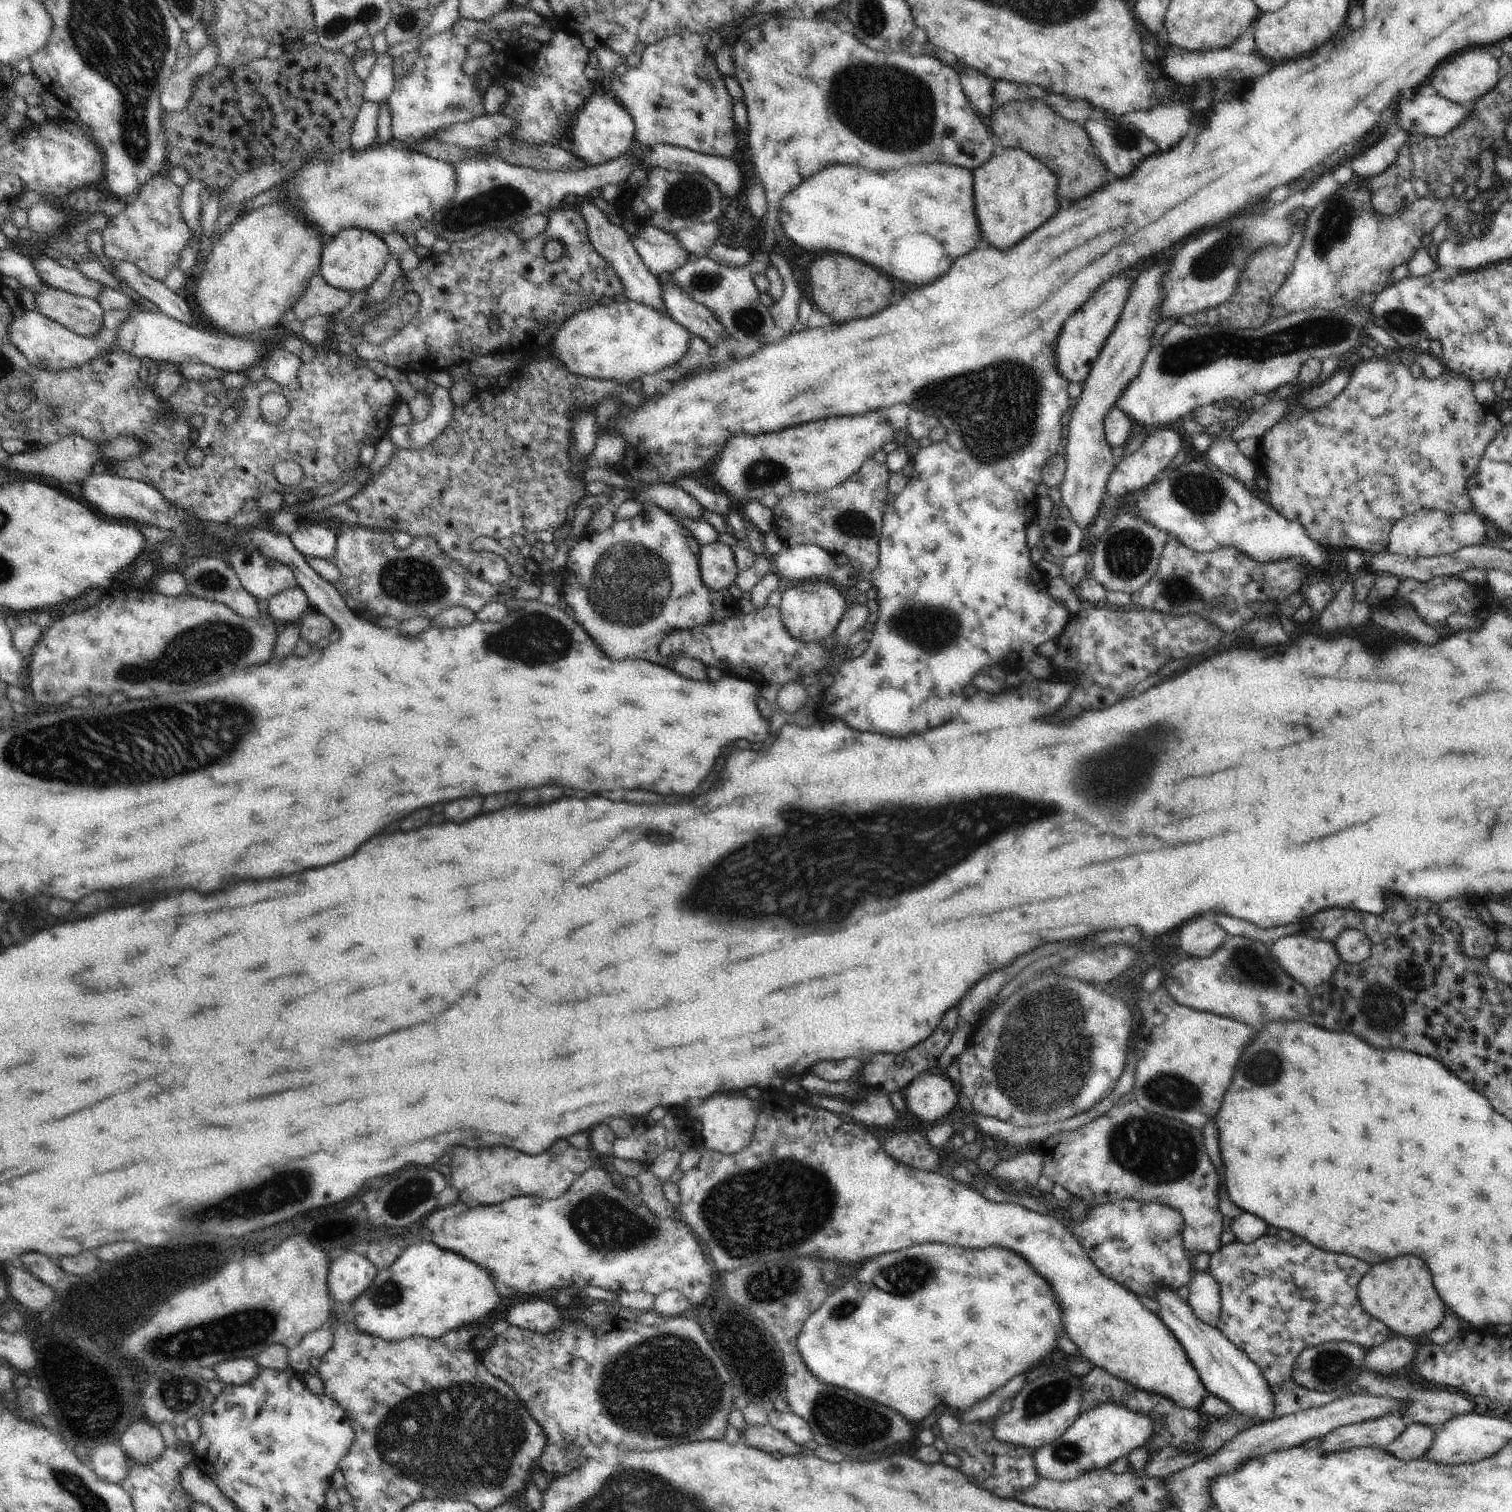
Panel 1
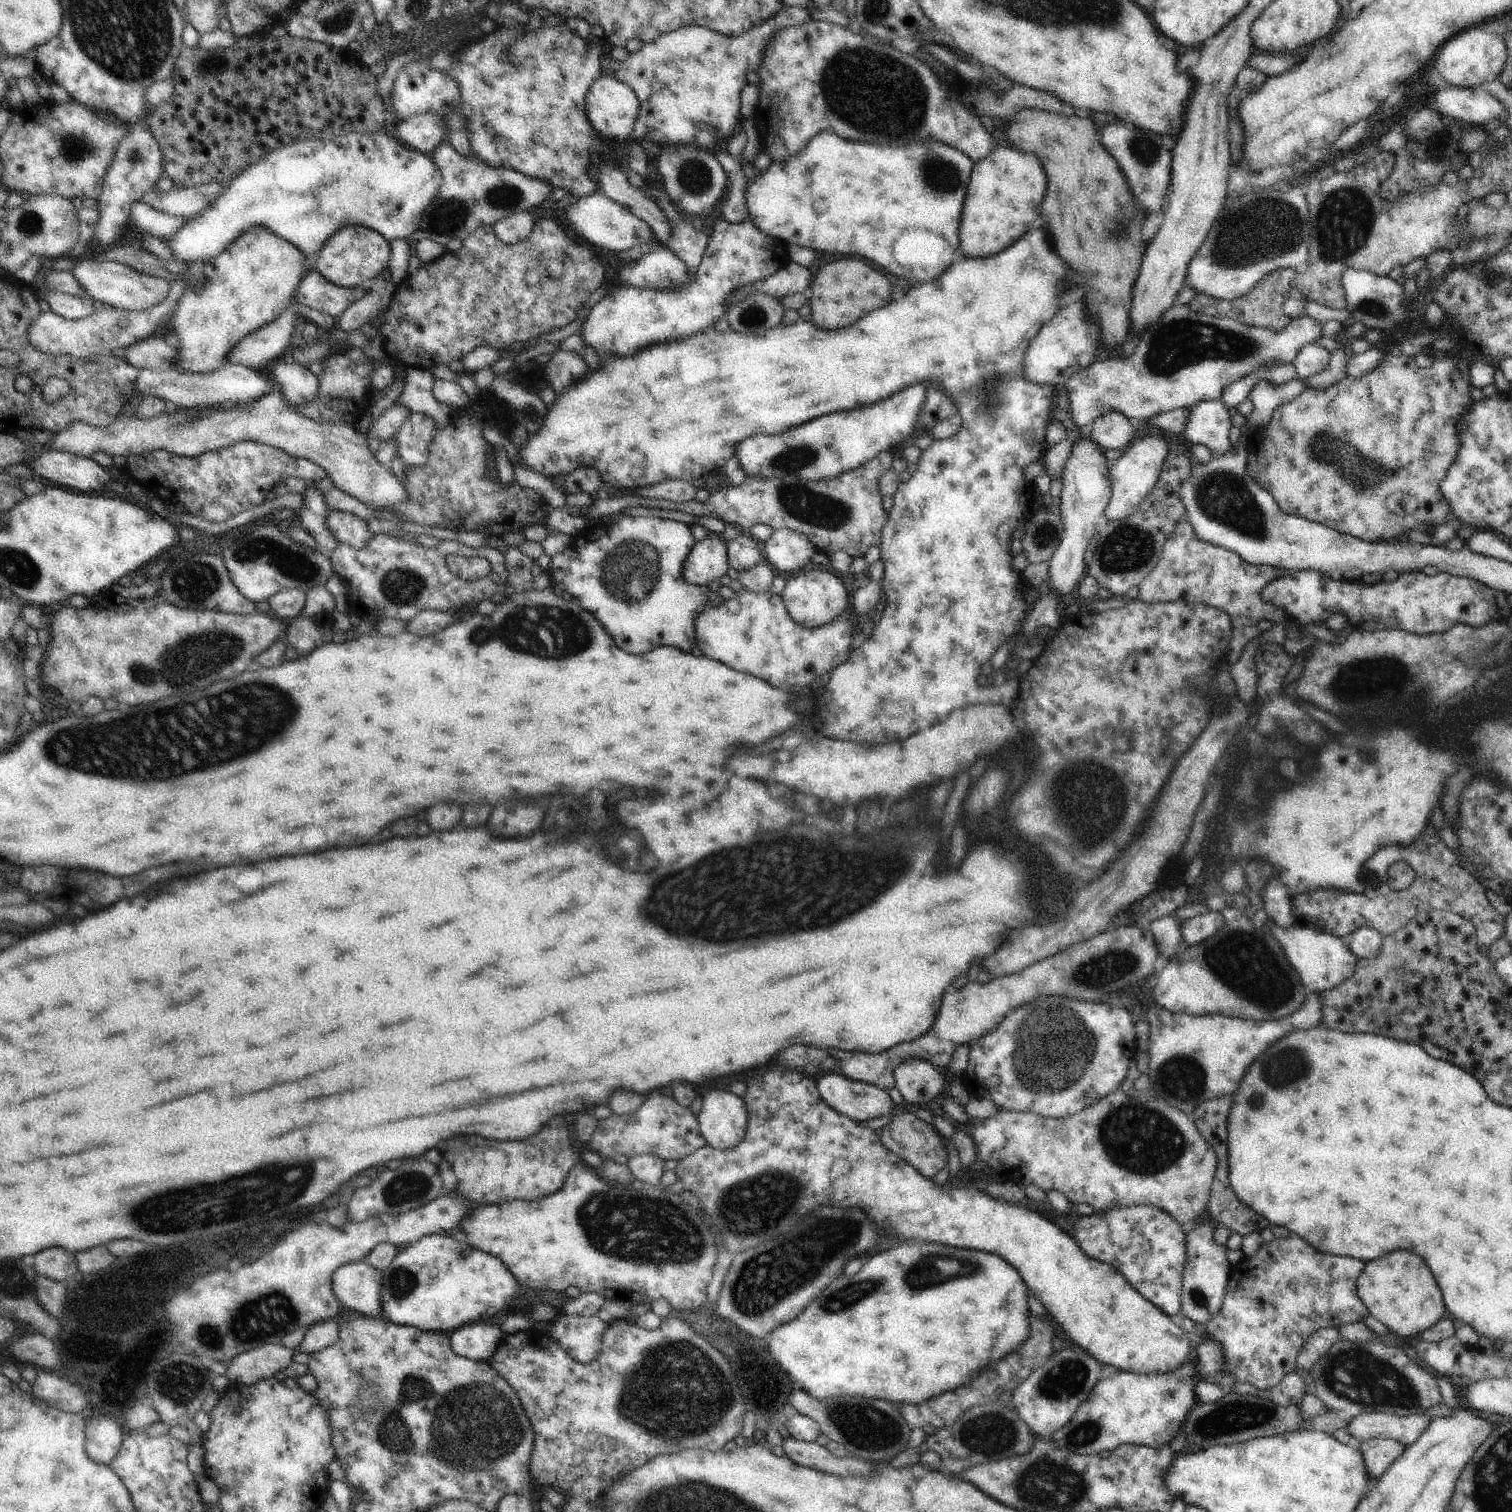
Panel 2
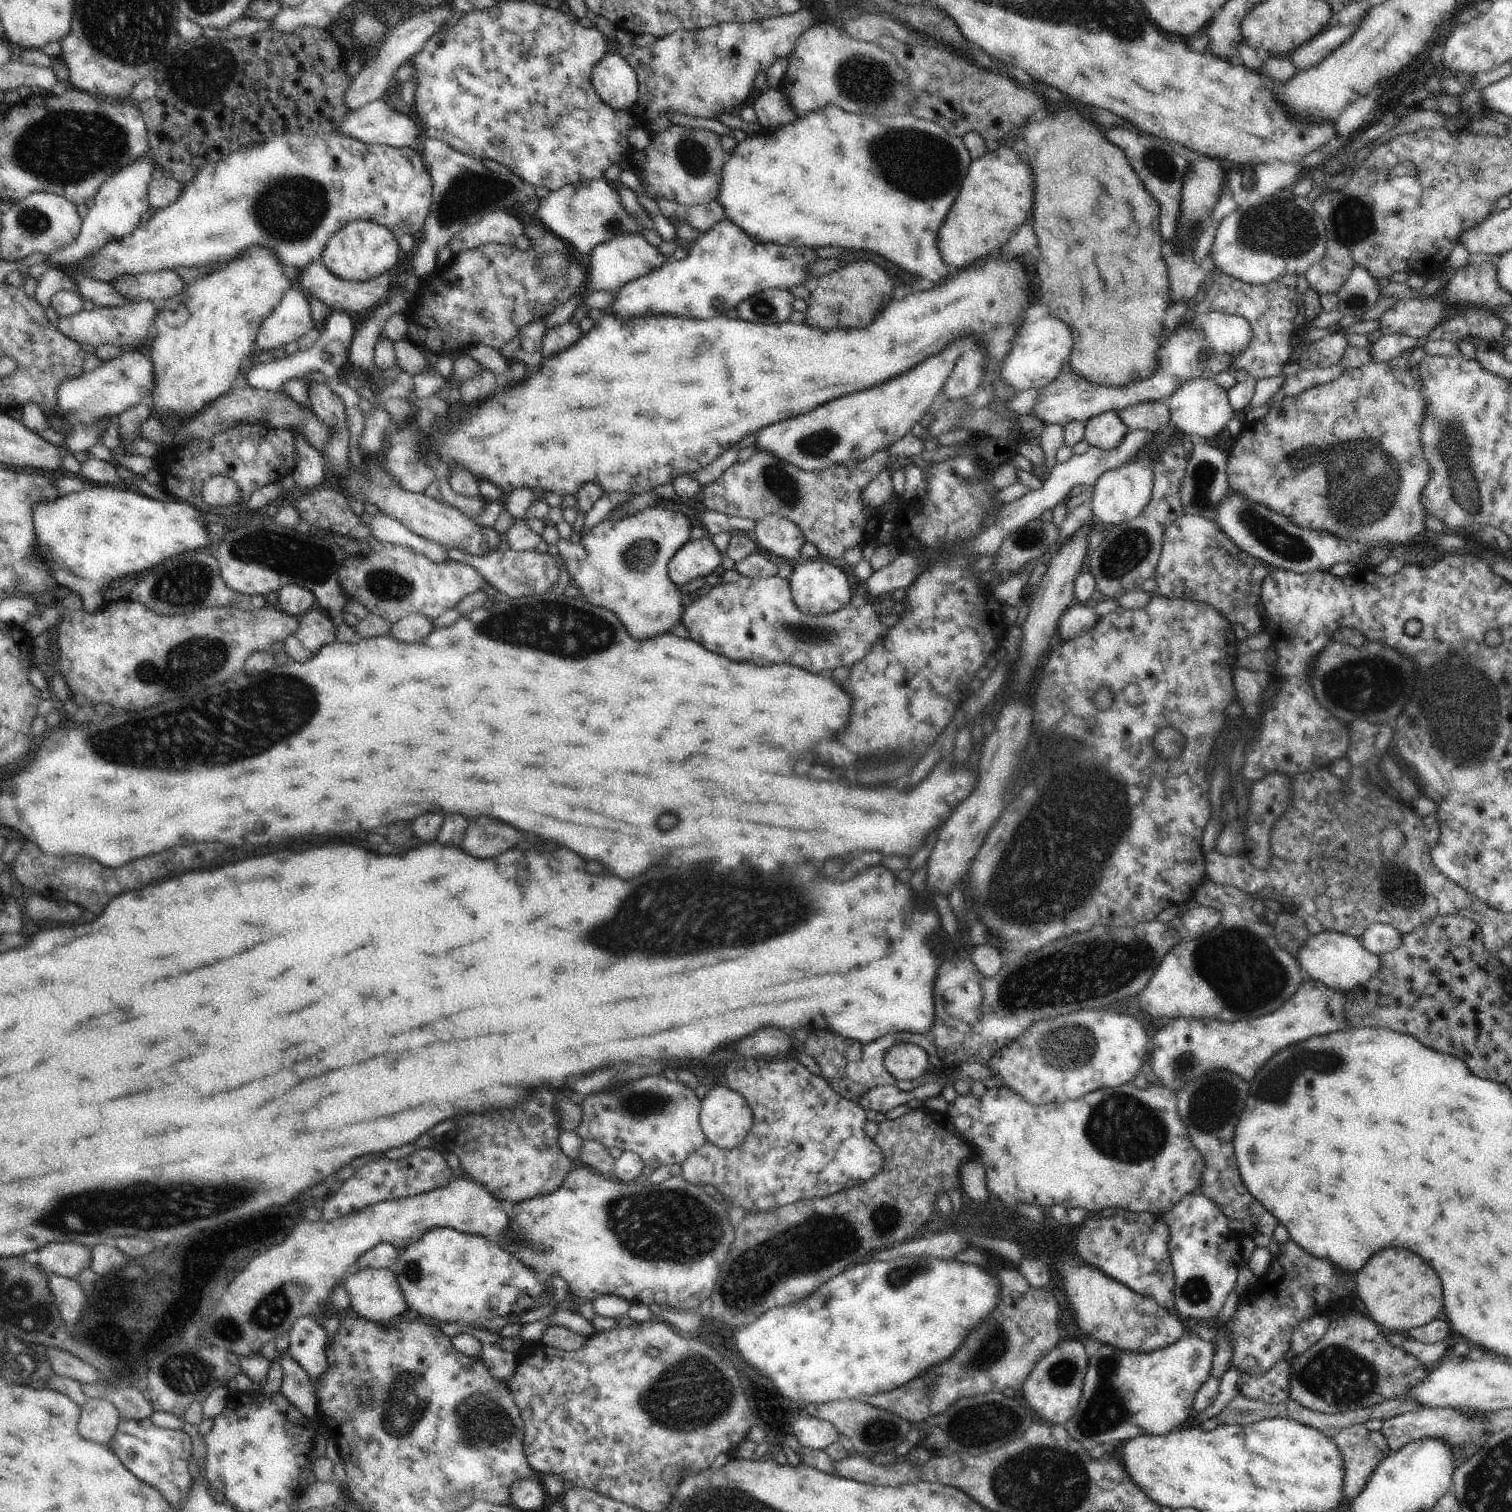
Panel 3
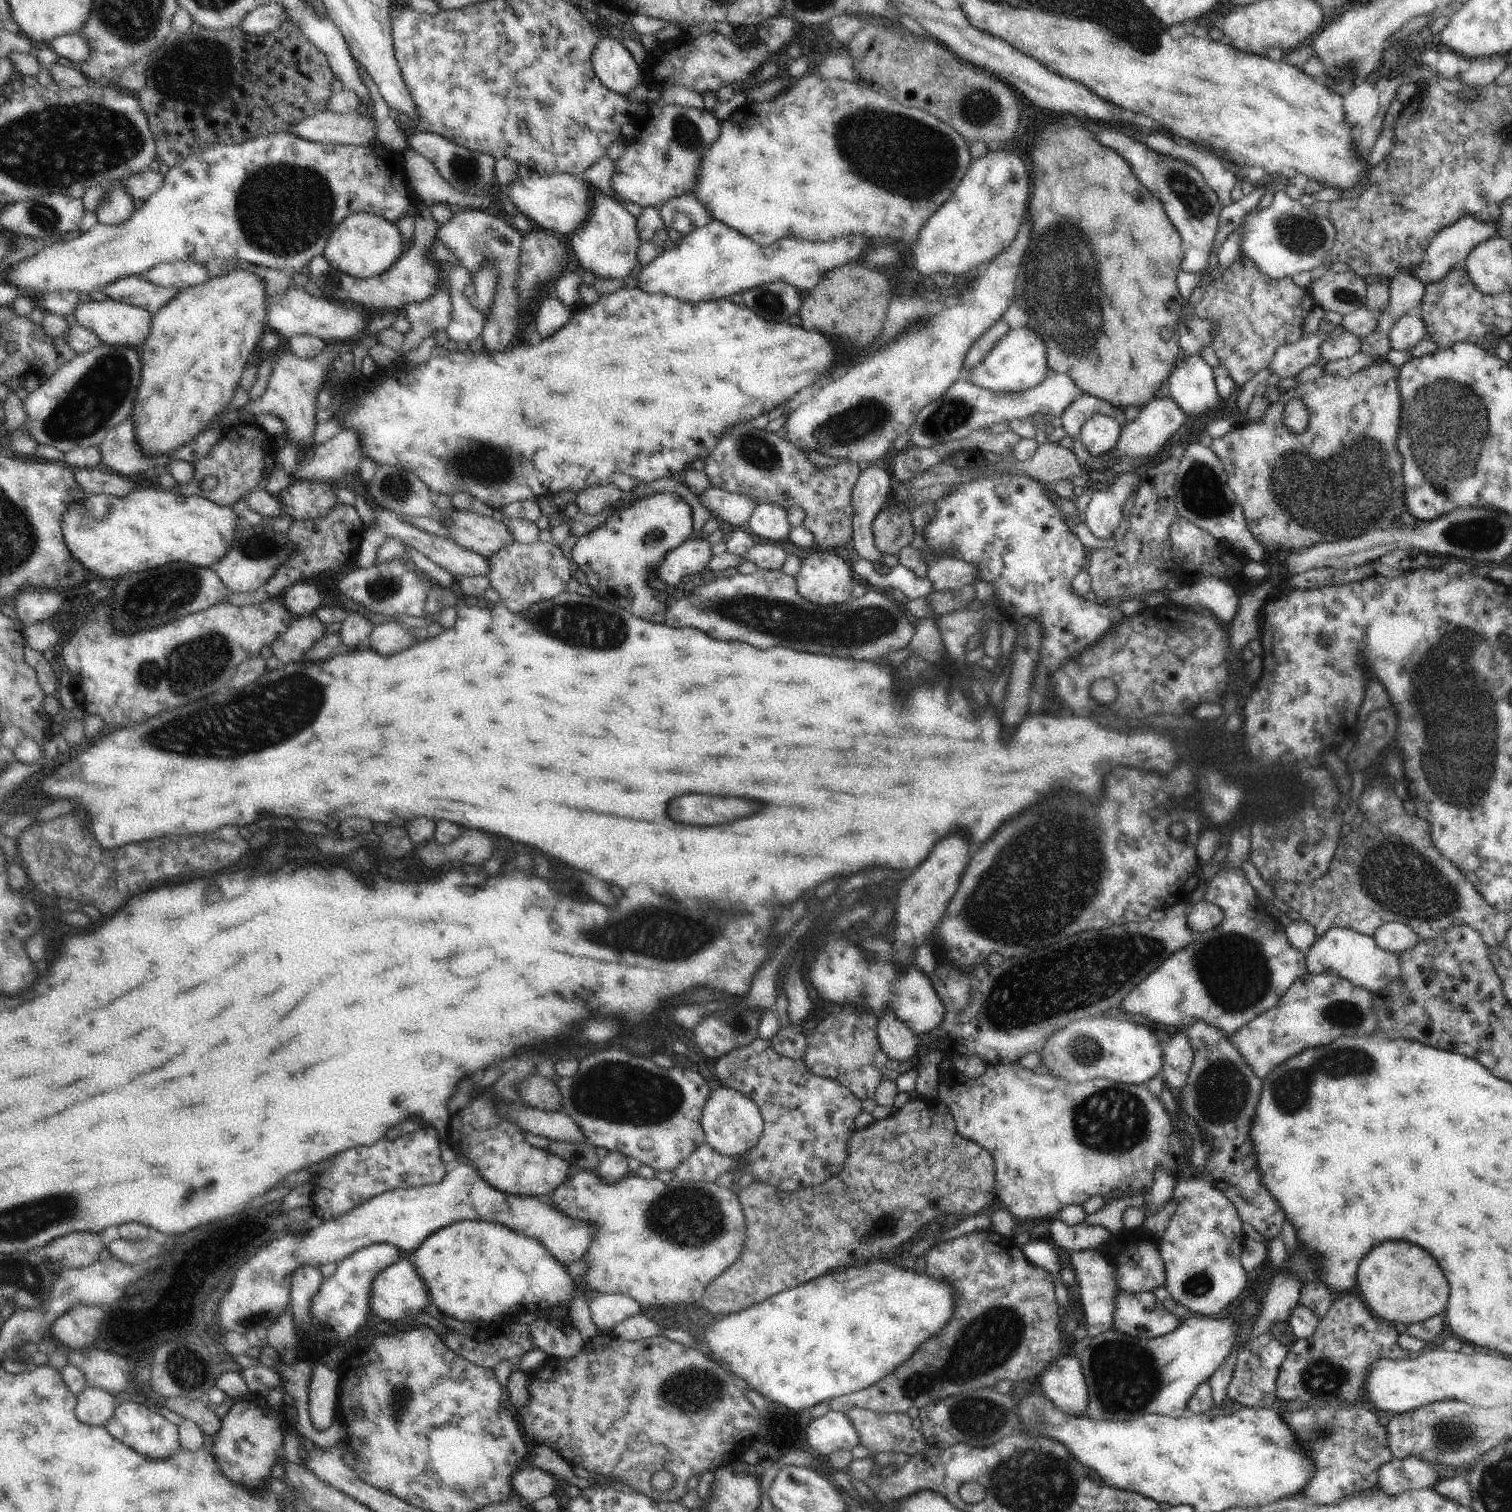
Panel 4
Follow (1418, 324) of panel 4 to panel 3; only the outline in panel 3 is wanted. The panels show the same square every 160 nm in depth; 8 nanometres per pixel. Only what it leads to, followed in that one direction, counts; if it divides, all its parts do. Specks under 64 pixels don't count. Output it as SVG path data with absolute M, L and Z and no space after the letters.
M1400 333L1385 334L1371 344L1371 360L1374 363L1387 363L1393 358L1407 355L1408 352L1422 344L1423 341Z

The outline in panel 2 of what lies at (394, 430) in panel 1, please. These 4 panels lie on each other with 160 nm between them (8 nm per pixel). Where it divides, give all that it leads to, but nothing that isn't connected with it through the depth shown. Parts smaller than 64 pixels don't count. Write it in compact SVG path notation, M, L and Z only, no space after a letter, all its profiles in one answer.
M414 412L396 432L398 455L404 466L425 465L429 455L429 444L437 431L438 424L429 414Z

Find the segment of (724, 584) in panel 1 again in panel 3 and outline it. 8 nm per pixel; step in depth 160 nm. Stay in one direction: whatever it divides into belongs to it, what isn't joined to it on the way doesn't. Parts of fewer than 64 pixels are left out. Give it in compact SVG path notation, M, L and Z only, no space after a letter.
M710 536L689 541L669 563L668 575L678 587L715 573L723 564L722 554Z

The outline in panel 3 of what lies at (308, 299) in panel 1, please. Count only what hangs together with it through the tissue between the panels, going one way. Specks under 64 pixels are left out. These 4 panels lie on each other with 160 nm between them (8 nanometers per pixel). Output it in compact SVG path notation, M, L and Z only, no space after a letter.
M322 261L311 262L306 268L300 288L309 300L316 298L322 304L330 307L332 311L344 311L345 313L356 312L356 314L372 312L374 308L382 304L389 297L389 292L393 287L390 286L388 273L382 273L367 281L347 281L340 277L334 276L323 264Z

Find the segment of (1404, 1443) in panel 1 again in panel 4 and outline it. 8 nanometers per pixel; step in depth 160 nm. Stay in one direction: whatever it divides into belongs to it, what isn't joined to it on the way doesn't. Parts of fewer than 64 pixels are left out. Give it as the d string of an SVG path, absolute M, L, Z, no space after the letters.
M1364 1401L1352 1405L1318 1405L1315 1409L1286 1411L1282 1416L1297 1436L1301 1449L1315 1460L1315 1477L1302 1492L1315 1503L1338 1504L1342 1499L1370 1490L1377 1483L1381 1466L1393 1459L1387 1427L1378 1422L1374 1408Z

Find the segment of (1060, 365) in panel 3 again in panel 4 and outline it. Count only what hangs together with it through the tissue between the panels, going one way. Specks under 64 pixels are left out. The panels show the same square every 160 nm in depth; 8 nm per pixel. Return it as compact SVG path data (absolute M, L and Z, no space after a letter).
M1028 325L1019 329L1010 329L996 348L976 367L970 371L970 382L994 392L1017 393L1033 389L1040 384L1050 372L1047 363L1047 346L1045 340L1038 336Z

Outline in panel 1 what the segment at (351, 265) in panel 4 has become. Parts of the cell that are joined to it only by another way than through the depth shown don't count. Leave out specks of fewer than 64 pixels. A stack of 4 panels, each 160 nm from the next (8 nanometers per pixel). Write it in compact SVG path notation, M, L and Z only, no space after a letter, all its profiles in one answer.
M352 227L341 230L334 238L325 242L319 273L334 288L354 294L366 291L374 284L389 256L389 248L378 234L368 229Z

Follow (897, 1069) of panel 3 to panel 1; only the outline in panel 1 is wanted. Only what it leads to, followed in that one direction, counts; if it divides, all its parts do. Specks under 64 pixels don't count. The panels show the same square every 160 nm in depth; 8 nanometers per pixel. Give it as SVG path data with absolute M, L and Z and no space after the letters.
M926 1072L918 1075L902 1095L912 1113L934 1125L958 1106L959 1092L951 1079Z

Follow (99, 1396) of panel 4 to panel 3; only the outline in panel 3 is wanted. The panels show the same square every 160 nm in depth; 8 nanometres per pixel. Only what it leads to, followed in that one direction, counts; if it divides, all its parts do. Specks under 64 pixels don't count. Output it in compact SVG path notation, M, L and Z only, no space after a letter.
M88 1398L82 1407L78 1434L86 1440L108 1446L115 1437L119 1422L119 1410L104 1398Z

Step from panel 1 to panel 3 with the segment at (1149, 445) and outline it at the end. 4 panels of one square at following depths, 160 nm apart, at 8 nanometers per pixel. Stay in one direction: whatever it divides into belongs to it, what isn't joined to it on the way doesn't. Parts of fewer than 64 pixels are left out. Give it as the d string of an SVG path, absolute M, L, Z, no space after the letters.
M1132 458L1124 464L1118 465L1116 468L1108 469L1105 473L1102 473L1095 483L1094 488L1092 488L1093 498L1091 509L1094 514L1094 522L1099 521L1102 525L1112 524L1114 527L1135 520L1144 511L1147 503L1151 500L1154 483L1152 465L1153 463L1150 468L1148 466L1142 466L1138 459Z

